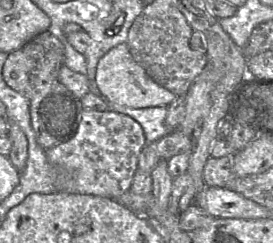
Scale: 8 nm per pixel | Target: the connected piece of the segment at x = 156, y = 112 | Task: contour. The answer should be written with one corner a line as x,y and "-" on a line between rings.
107,100
109,110
125,114
137,121
145,134
147,143
153,143
167,135
169,129
165,123
167,107
131,108

